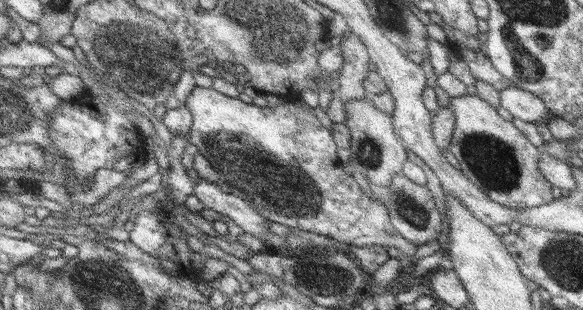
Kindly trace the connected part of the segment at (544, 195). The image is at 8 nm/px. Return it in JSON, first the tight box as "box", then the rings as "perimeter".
{"box":[449,96,555,210],"perimeter":[[[469,96],[452,99],[449,107],[454,113],[455,126],[453,129],[450,152],[460,164],[460,171],[470,179],[490,200],[509,209],[522,210],[548,204],[555,200],[552,196],[552,184],[541,176],[538,171],[538,160],[542,148],[533,145],[526,136],[508,120],[505,120],[497,110],[489,106],[478,96]]]}

